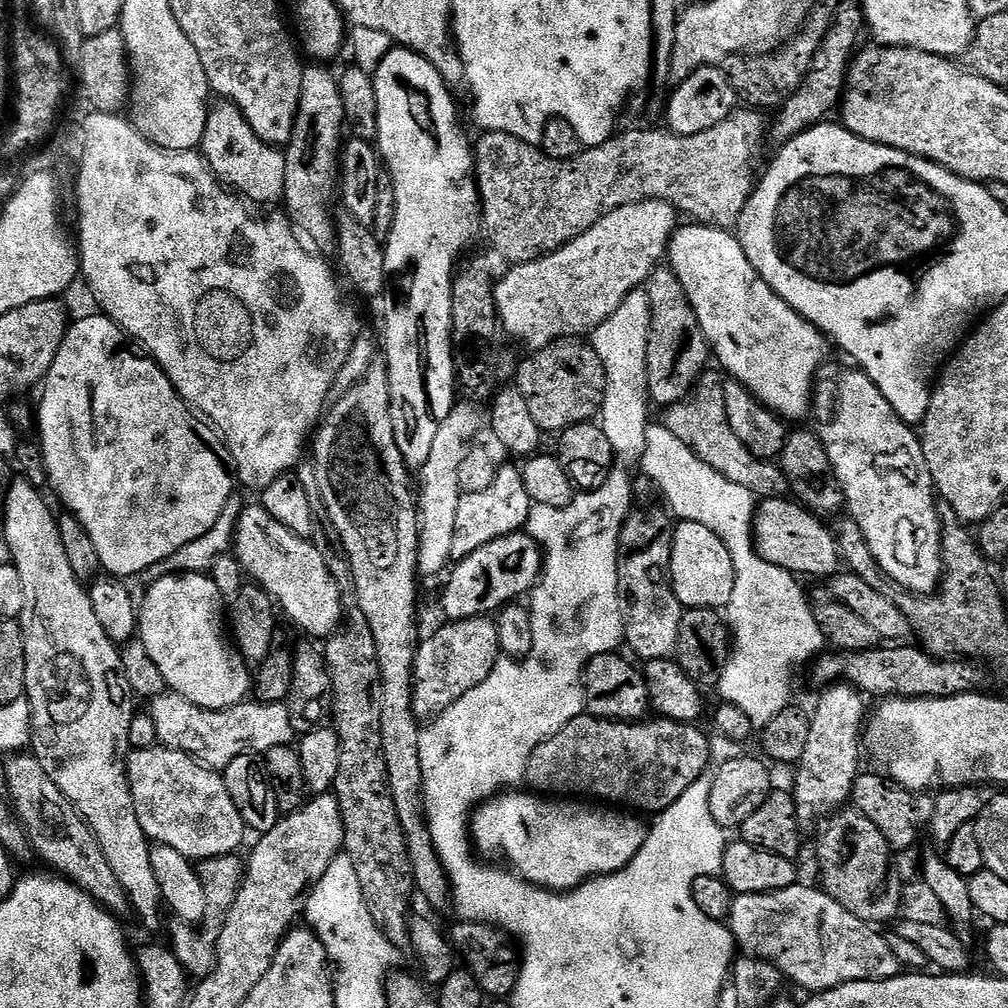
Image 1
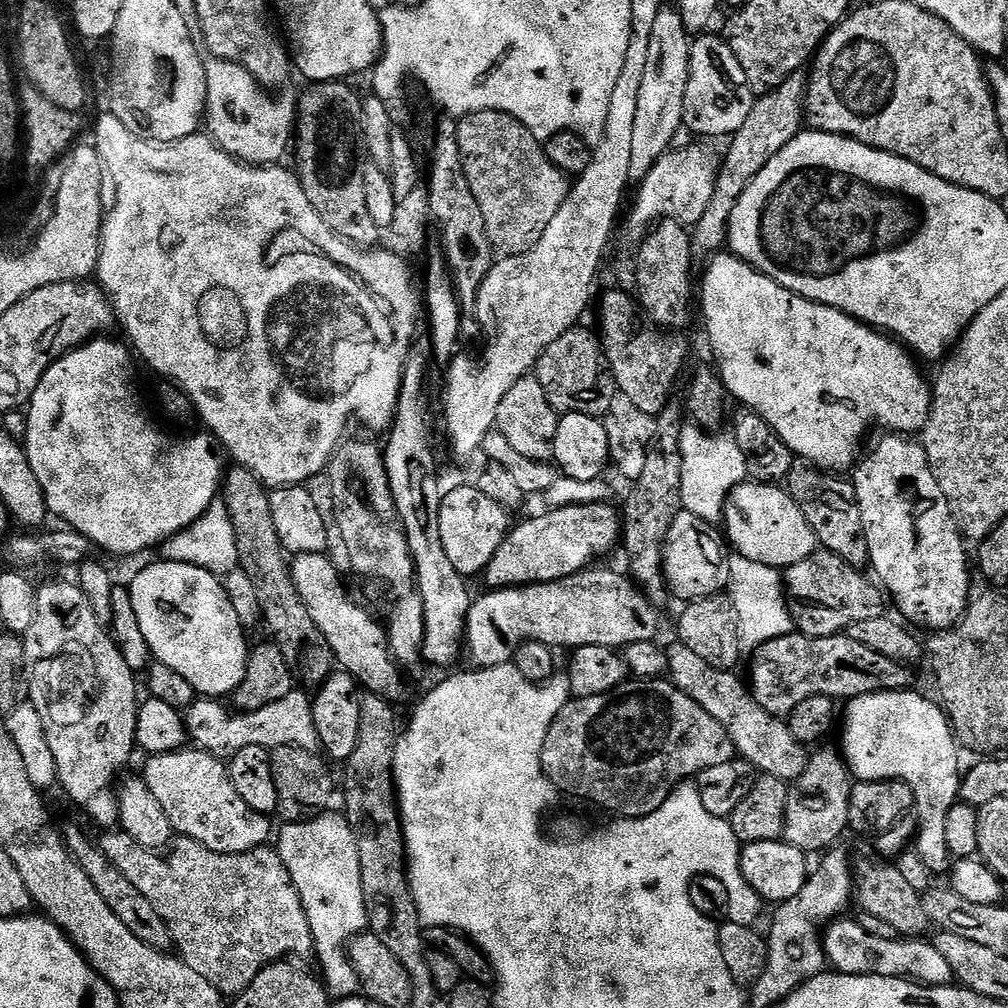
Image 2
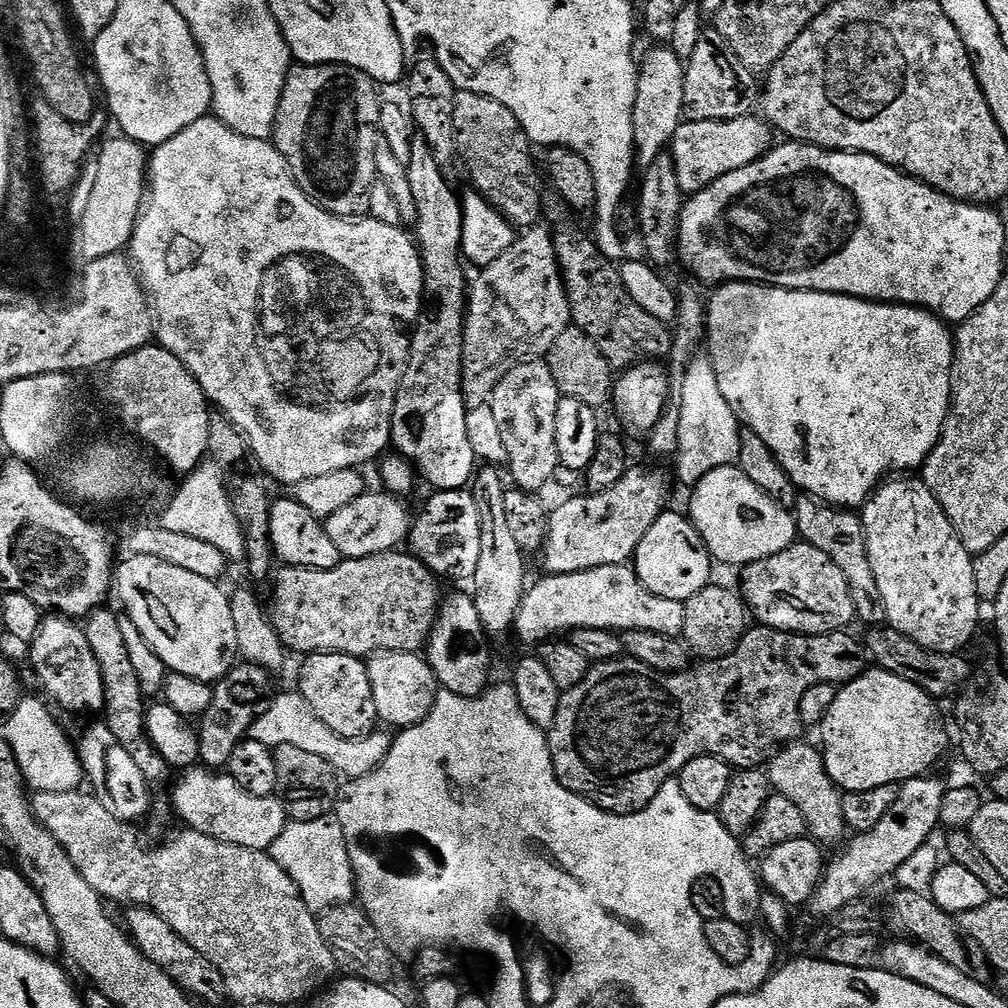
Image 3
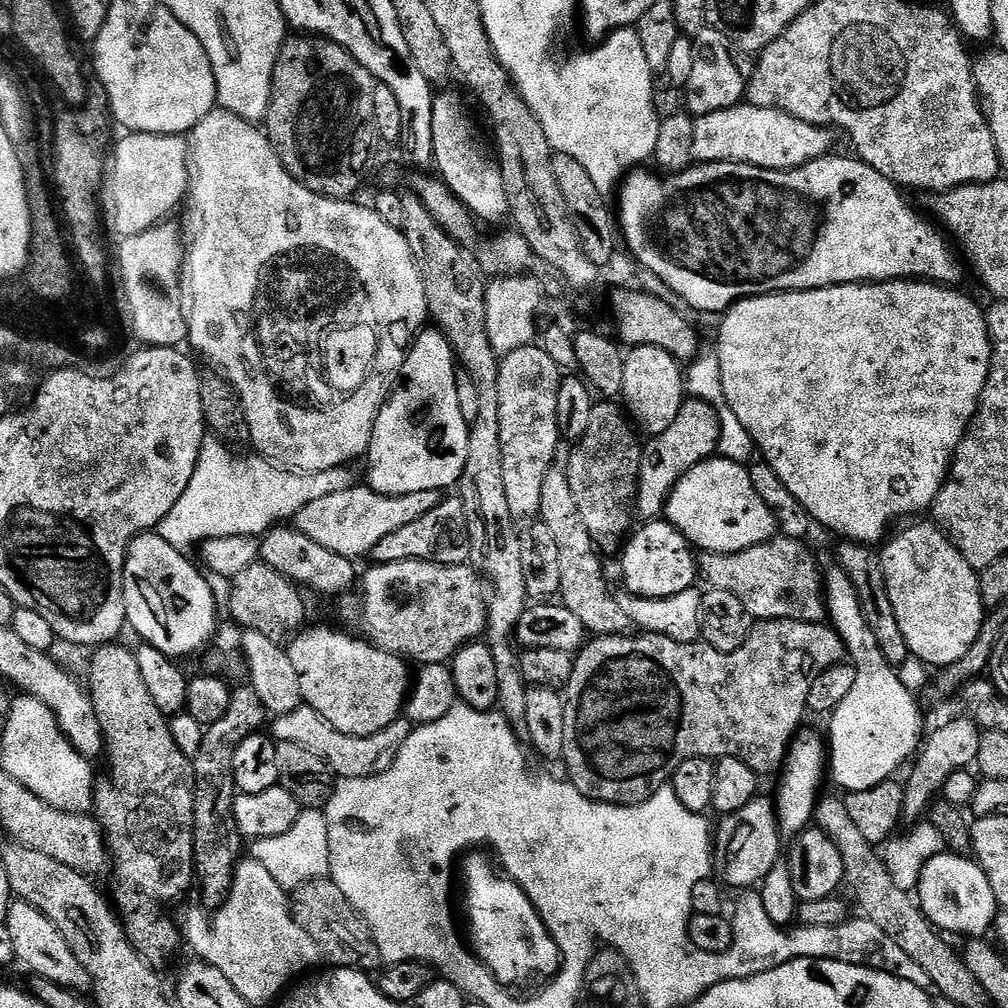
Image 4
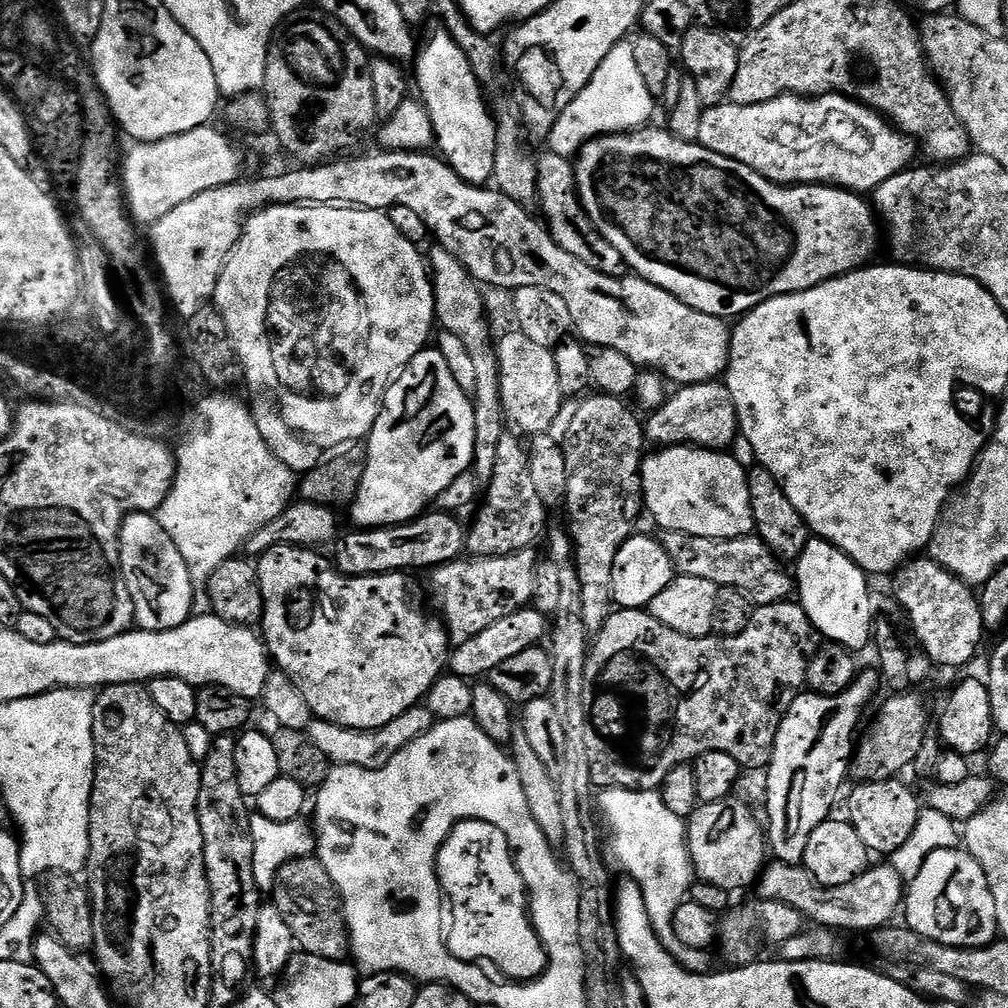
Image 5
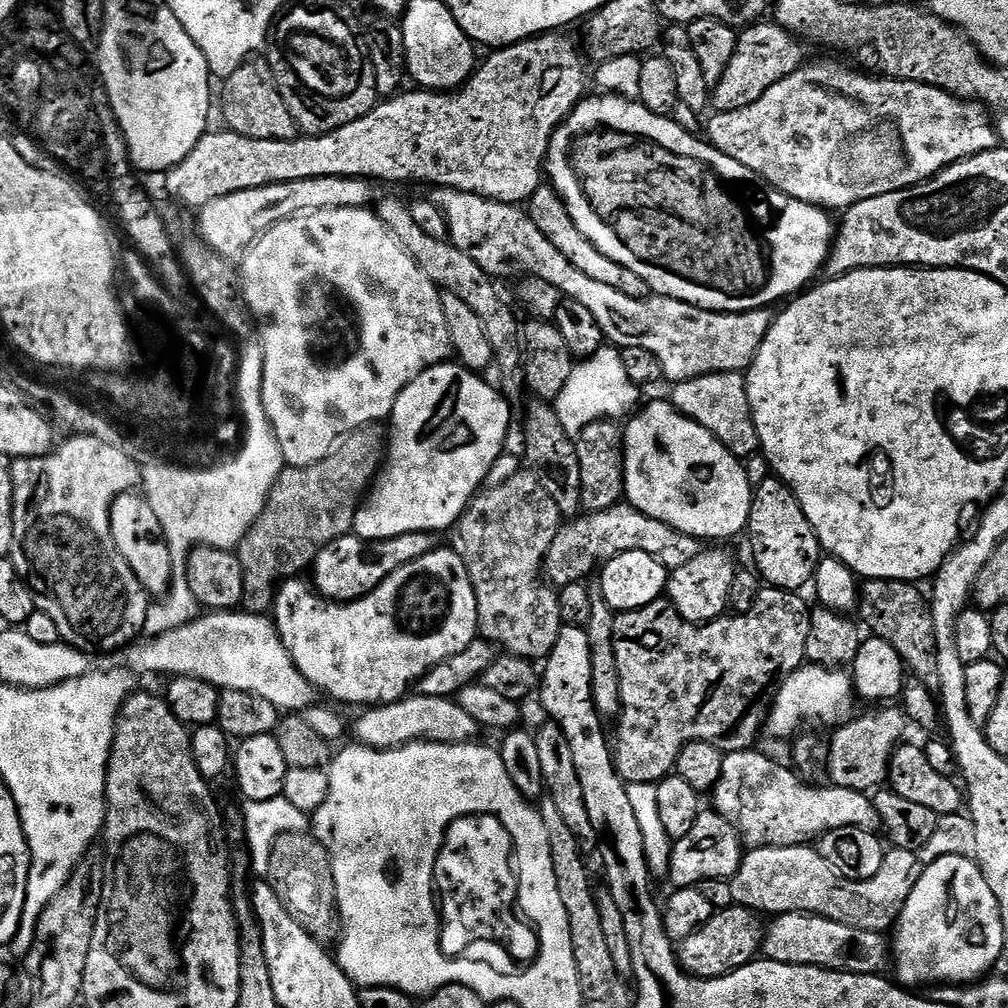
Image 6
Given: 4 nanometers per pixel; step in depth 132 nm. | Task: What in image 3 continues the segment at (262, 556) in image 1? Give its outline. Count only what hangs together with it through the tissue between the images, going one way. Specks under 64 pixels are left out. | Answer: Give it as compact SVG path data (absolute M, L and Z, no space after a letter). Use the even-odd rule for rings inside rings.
M377 652L367 661L367 666L379 723L392 730L422 723L435 706L438 695L436 675L427 659L420 652Z

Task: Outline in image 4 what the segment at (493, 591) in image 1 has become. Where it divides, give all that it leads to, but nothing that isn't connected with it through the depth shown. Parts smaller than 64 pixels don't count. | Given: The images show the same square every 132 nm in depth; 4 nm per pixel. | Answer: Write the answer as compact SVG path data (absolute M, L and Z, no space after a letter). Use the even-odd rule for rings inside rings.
M685 399L678 416L666 430L653 435L643 445L644 457L640 467L640 485L636 491L635 511L651 522L668 507L668 495L672 488L695 464L713 459L719 446L720 422L716 409L706 401Z

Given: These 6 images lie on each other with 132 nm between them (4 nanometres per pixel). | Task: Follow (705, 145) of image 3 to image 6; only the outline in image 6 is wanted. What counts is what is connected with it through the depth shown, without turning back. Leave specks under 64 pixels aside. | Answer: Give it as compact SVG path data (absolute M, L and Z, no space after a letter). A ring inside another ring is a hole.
M805 63L794 74L782 78L782 82L770 86L770 90L766 90L766 94L762 94L762 98L758 98L758 102L754 102L742 110L716 112L709 115L707 117L707 119L709 118L707 139L722 154L734 158L734 162L742 162L742 166L746 166L746 170L754 170L754 174L761 176L770 187L778 189L782 194L786 194L798 202L806 202L825 210L833 210L832 208L846 210L866 198L878 198L882 194L890 194L920 184L932 176L937 176L940 171L948 168L951 164L957 164L959 160L969 160L971 156L990 152L997 147L998 137L993 121L990 119L989 113L979 103L963 100L961 96L952 96L946 90L922 82L889 80L876 74L865 74L860 70L855 71L851 72L850 69L843 68L840 64Z

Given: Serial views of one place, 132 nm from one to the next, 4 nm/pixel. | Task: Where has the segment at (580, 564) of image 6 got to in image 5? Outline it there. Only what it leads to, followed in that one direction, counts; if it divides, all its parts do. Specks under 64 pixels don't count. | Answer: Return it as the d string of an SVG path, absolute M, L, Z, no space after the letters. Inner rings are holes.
M664 532L662 543L676 576L706 578L723 588L736 588L751 599L753 605L781 604L794 592L794 576L788 572L779 556L766 546L759 536L739 536L738 538L698 538L694 534ZM535 547L523 548L521 552L511 552L509 556L478 556L452 560L448 564L440 564L431 569L432 596L440 607L444 627L448 630L453 645L466 642L476 634L482 634L486 626L498 622L498 618L514 614L520 608L529 607L536 598L536 578L538 575L538 560L536 564Z

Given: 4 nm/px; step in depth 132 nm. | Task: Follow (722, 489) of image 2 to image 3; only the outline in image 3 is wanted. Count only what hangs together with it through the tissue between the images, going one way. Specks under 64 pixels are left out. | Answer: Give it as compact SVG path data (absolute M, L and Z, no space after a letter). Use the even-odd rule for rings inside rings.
M707 356L696 357L681 379L682 400L678 402L678 476L687 486L695 486L712 469L735 465L741 454L742 426L739 415L722 394L717 372Z

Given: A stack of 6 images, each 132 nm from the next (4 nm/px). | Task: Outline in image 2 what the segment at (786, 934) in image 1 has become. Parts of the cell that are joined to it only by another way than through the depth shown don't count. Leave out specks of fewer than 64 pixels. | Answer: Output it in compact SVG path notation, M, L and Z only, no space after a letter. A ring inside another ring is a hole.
M841 918L828 925L823 933L824 953L827 963L842 976L881 976L882 978L898 978L910 980L913 984L925 984L927 988L947 988L954 977L946 958L938 954L935 943L924 938L874 938L874 934L866 934L862 926L855 920Z

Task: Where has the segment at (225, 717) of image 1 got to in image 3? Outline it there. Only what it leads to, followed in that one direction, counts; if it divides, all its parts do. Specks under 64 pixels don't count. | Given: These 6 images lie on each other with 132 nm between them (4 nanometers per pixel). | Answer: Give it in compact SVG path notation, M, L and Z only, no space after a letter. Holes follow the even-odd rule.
M299 691L284 692L273 699L270 710L258 717L250 726L247 739L262 742L262 746L276 749L278 746L298 746L298 750L306 750L309 754L318 754L345 781L357 780L369 776L390 754L390 746L394 739L388 730L374 730L369 736L362 738L342 738L342 734L334 734L318 714L306 702L306 698Z

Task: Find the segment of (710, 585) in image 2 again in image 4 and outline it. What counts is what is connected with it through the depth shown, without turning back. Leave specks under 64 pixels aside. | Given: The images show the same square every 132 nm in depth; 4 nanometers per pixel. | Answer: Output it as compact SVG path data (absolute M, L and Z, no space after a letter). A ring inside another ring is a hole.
M657 518L643 526L645 528L637 527L623 545L625 548L624 557L620 560L620 572L628 587L625 589L633 596L670 598L693 587L698 580L698 556L688 539L664 518Z

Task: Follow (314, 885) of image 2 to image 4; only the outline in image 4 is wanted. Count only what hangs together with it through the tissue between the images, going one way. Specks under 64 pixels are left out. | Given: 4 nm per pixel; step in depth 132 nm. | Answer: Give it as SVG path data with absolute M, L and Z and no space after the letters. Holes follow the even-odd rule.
M309 808L301 811L298 822L286 830L286 834L277 834L275 838L262 838L251 841L251 859L262 862L274 882L285 890L301 888L312 880L323 880L332 871L330 866L330 830L326 826L323 811Z

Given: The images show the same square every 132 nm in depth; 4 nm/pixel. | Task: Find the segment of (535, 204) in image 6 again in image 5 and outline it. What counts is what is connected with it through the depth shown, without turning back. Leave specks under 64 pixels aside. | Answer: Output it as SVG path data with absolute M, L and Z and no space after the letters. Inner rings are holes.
M544 150L536 156L536 169L538 170L538 182L536 183L536 195L538 197L538 208L544 211L543 223L548 232L566 254L574 254L574 258L586 262L598 274L606 274L610 278L621 280L623 276L629 275L630 269L627 262L606 242L606 238L594 226L594 222L586 214L586 210L580 201L580 191L576 185L576 166L569 157L558 154L551 150Z

